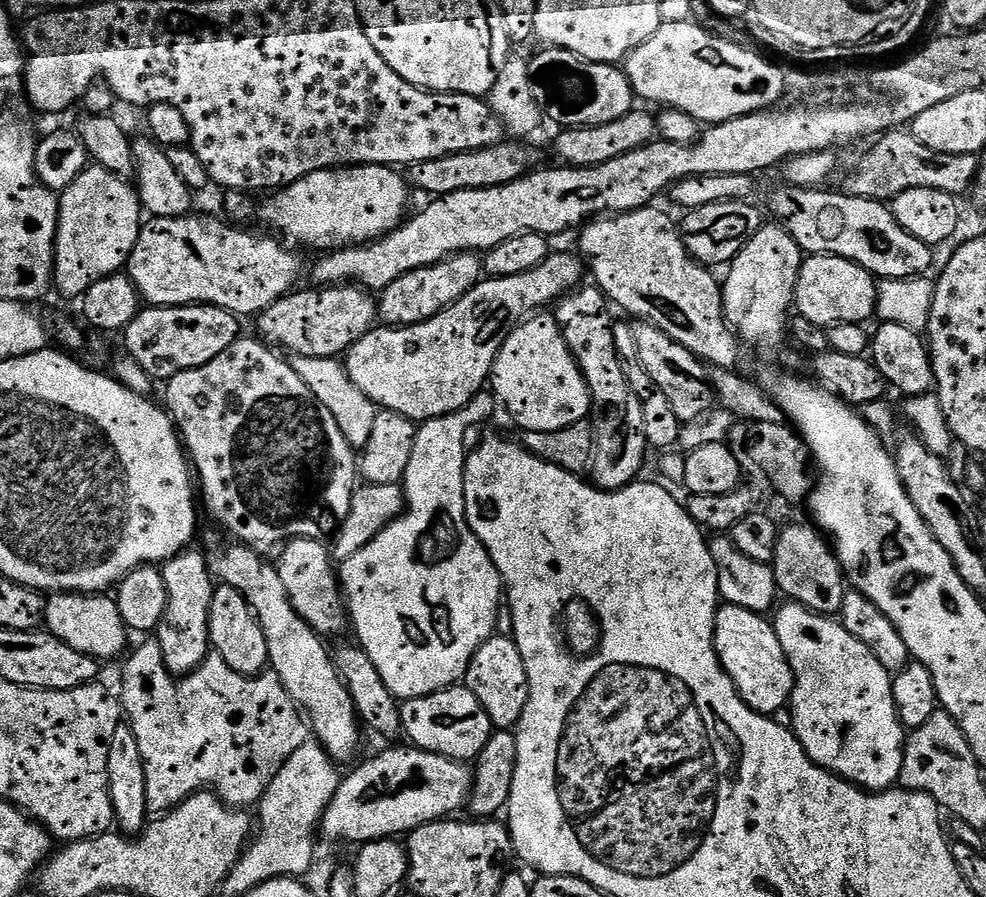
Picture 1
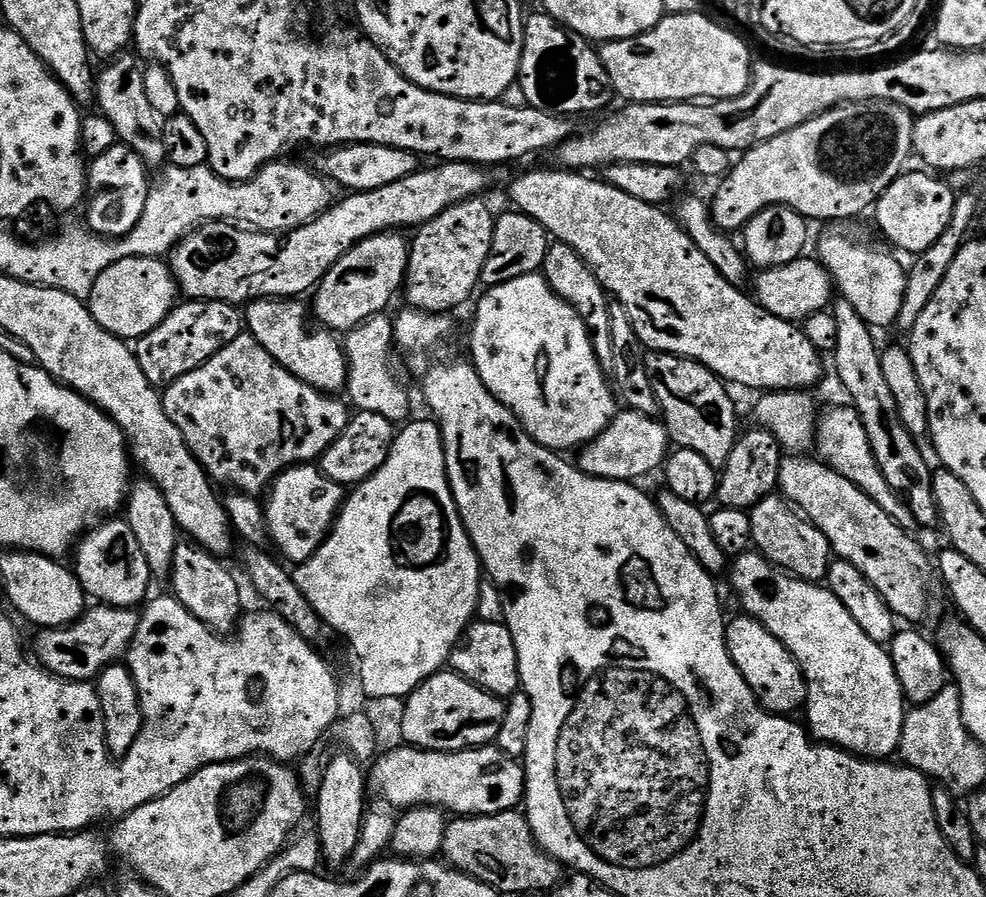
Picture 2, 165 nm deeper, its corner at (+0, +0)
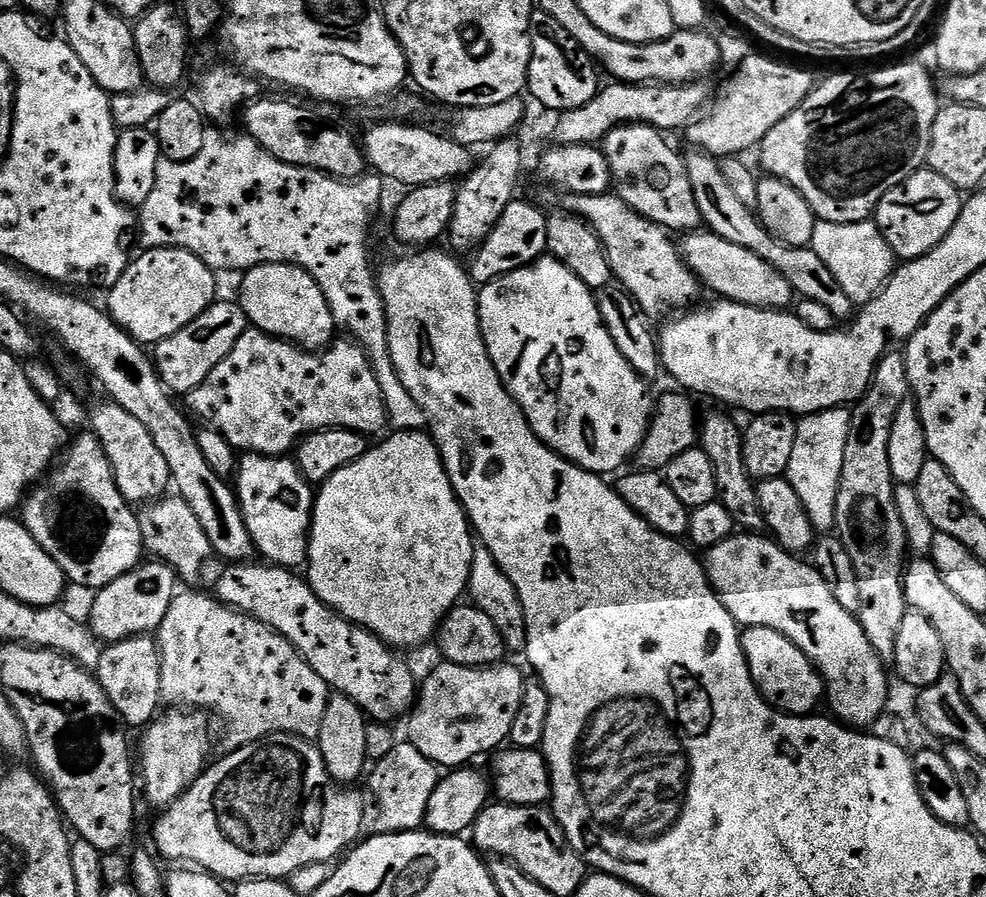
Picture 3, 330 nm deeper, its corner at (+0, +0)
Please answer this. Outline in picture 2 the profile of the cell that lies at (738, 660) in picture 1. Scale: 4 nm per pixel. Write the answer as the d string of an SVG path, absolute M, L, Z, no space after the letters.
M739 614L727 621L724 637L728 643L728 653L738 666L742 678L750 686L750 690L755 694L756 701L761 708L773 714L796 714L805 707L808 698L808 683L804 680L802 670L798 666L796 659L762 626L753 616Z

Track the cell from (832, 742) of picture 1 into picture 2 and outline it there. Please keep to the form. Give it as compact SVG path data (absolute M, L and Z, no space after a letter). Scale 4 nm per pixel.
M755 550L735 557L731 572L741 609L766 626L802 670L808 683L806 724L811 735L861 758L891 757L900 747L906 701L889 649L866 638L862 626L850 618L850 610L827 586L790 576Z

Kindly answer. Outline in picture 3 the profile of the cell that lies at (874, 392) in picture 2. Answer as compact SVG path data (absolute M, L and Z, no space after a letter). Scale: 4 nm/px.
M692 150L689 153L683 159L694 199L698 204L698 210L701 211L703 227L726 242L734 242L734 246L742 246L742 250L750 250L750 254L758 254L758 258L774 266L778 274L782 274L782 278L790 282L797 297L818 302L821 306L826 306L826 310L830 310L830 314L834 314L837 321L844 322L844 319L847 321L854 312L852 299L848 297L846 290L842 290L838 278L830 274L826 262L822 262L822 258L818 258L818 254L814 254L810 246L799 248L775 240L760 223L755 211L747 209L741 200L734 196L720 169L720 160L699 150Z

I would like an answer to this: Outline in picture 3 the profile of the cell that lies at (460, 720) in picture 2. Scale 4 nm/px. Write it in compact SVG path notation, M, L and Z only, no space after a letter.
M440 662L440 665L419 685L418 699L410 712L412 721L408 724L407 739L426 758L448 770L471 765L475 756L484 756L492 751L495 753L501 747L499 744L503 740L505 743L511 737L514 718L518 715L518 706L522 706L522 694L526 683L526 676L508 663L501 662L490 668L471 668Z

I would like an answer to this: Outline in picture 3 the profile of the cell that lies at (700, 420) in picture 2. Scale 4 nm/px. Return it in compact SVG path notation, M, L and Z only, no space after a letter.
M708 416L699 421L698 444L704 449L706 458L714 466L714 482L716 483L716 499L726 506L730 518L734 518L737 529L756 534L764 528L762 506L758 506L756 484L746 470L746 462L742 458L741 429L728 416Z

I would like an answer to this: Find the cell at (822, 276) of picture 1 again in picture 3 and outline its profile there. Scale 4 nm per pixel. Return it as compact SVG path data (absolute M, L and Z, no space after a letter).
M707 230L689 231L683 239L678 247L684 263L707 291L709 288L717 292L717 297L773 310L787 309L793 303L794 293L790 282L786 282L786 278L782 278L774 266L758 258L758 254L750 254L750 250L742 250L742 246L734 246L734 242L726 242Z

